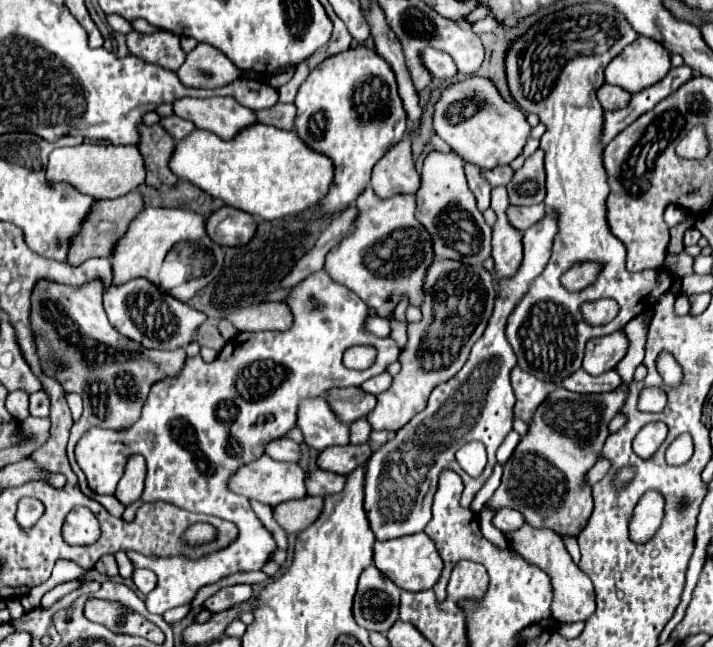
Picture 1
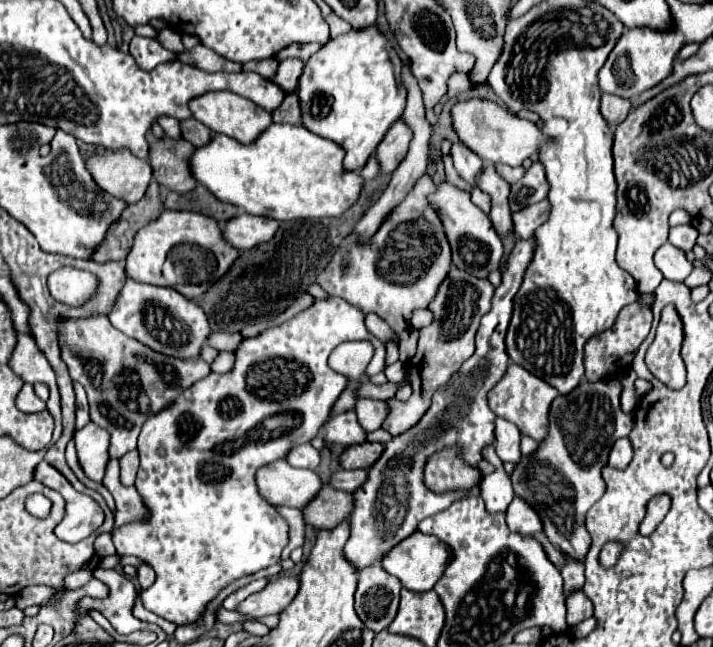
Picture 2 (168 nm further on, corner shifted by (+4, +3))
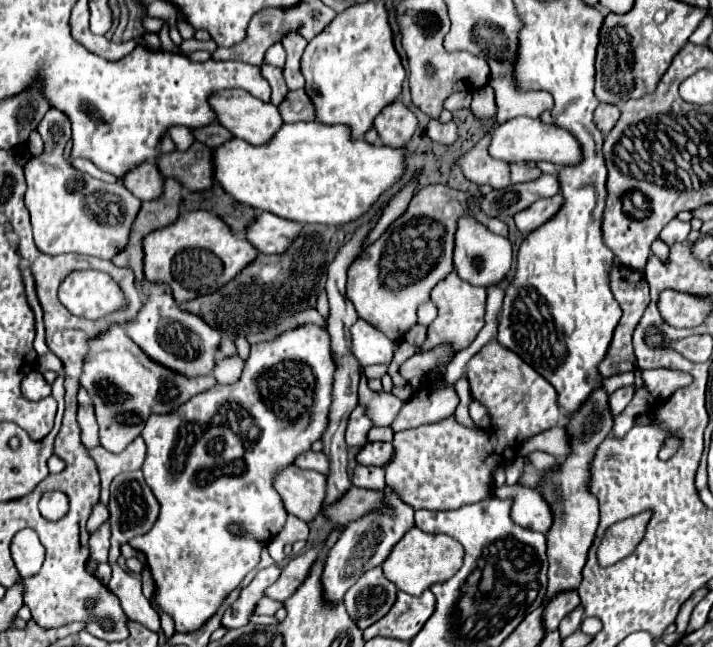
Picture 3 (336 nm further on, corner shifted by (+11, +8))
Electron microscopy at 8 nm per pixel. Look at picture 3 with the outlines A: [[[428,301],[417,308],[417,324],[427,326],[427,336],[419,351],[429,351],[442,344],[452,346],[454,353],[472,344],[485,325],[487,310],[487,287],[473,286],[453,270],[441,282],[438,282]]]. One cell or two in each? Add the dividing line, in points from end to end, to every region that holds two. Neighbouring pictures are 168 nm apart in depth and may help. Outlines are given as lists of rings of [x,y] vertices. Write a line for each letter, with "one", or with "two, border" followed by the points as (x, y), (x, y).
A: two, border (431, 300), (436, 308), (436, 314), (427, 327)

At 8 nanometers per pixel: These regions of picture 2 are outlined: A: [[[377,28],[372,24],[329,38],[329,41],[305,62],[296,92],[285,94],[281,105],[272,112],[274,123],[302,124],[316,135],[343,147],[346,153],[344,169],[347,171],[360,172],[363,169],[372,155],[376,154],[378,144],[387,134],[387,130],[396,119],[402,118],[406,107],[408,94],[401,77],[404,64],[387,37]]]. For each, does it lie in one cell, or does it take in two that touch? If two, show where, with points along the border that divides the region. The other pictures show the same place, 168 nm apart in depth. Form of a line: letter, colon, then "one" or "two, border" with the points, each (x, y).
A: two, border (296, 92), (299, 108), (302, 123)

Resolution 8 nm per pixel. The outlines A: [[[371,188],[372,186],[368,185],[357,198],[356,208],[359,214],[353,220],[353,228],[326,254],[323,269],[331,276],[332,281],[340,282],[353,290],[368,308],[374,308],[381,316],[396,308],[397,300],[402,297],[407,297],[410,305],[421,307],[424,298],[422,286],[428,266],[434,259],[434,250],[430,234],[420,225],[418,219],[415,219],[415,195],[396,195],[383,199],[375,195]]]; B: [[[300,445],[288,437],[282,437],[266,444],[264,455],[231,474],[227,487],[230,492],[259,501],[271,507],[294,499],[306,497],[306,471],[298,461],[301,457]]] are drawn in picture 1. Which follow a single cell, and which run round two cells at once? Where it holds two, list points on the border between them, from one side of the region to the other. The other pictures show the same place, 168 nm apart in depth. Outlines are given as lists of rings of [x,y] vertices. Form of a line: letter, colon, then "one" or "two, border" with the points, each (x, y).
A: one
B: two, border (264, 455), (275, 460), (297, 463)

